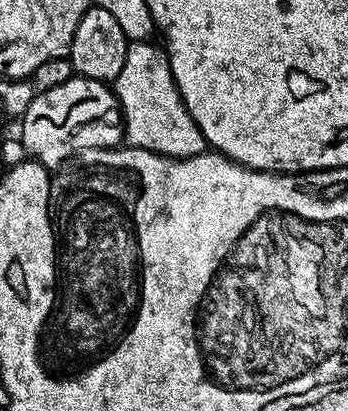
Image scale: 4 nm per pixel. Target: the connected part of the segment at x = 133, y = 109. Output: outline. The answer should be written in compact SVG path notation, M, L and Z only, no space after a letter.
M150 41L131 42L128 57L124 57L124 66L120 68L120 77L116 77L112 84L114 96L122 109L125 142L131 147L167 155L170 159L201 155L208 147L204 133L180 97L165 50L152 44Z

